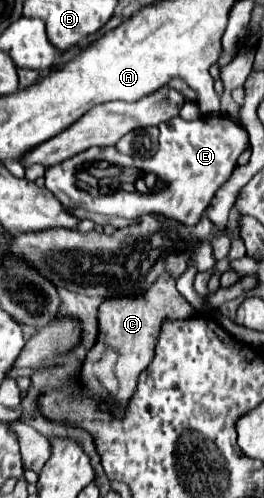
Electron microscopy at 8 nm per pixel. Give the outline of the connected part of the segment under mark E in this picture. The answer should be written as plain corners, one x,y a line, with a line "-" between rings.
212,114
200,116
198,120
186,122
182,118
172,118
164,124
160,124
160,150
146,160
130,158
126,154
116,152
114,146
108,148
88,148
70,160
50,166
44,172
46,188
54,192
54,196
64,204
72,208
84,208
88,212
96,214
110,214
110,216
122,216
122,218
136,218
144,212
160,212
168,218
174,218
186,226
196,226
206,212
210,200
214,198
216,190
230,178
230,174
236,168
238,156
248,146
248,134
238,128
226,114
214,118

